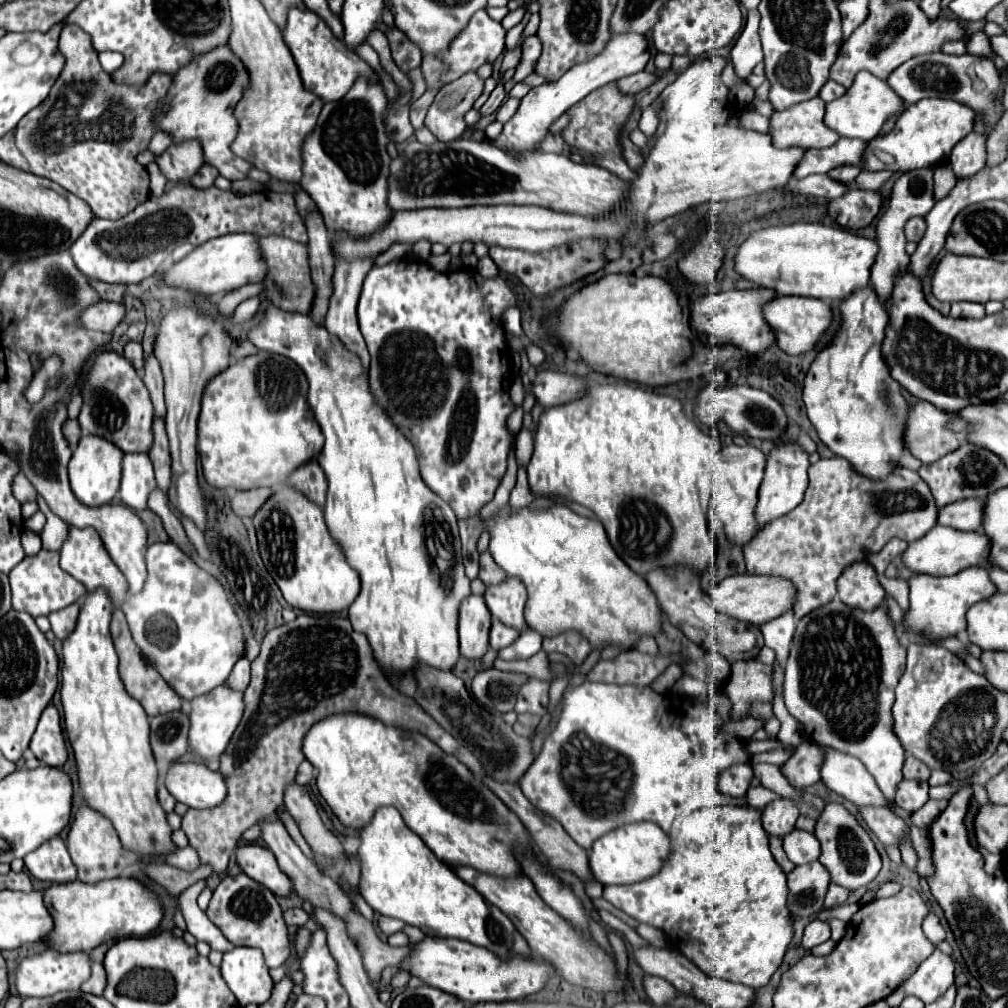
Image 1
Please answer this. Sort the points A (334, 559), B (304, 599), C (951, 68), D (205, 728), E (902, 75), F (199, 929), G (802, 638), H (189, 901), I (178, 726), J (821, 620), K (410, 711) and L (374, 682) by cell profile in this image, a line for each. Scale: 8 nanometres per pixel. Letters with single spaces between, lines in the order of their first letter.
A B
C E
D
F H
G J
I
K L

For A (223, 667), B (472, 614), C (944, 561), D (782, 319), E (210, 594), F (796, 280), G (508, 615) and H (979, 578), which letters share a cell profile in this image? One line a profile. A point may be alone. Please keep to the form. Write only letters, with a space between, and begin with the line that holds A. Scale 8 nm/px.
A E
B
C
D
F
G
H

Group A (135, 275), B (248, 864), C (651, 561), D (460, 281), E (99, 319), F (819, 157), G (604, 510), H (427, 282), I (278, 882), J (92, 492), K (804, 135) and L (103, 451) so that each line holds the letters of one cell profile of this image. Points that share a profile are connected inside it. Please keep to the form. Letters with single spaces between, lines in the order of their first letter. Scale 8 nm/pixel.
A
B I
C G
D H
E
F
J L
K

